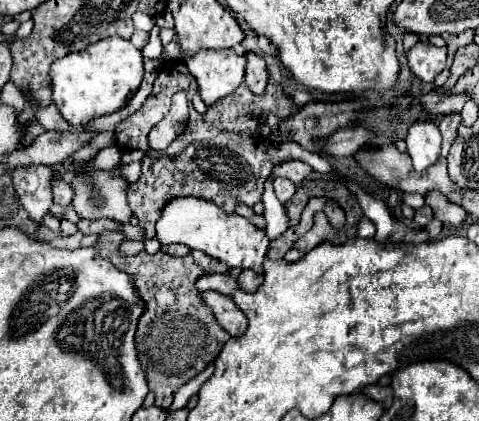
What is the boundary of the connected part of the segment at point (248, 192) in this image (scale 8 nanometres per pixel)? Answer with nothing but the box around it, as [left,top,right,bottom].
[128,132,272,228]

